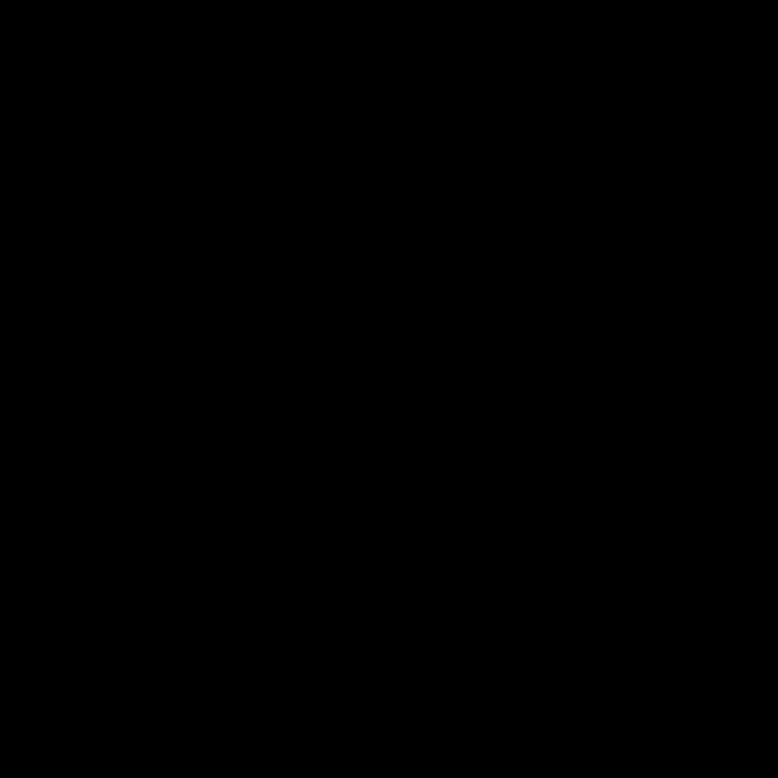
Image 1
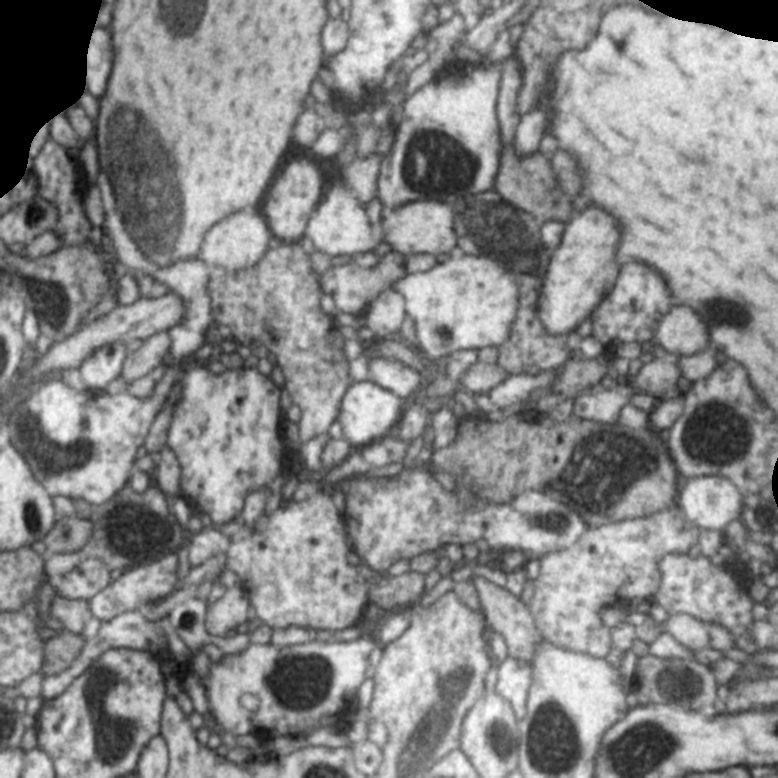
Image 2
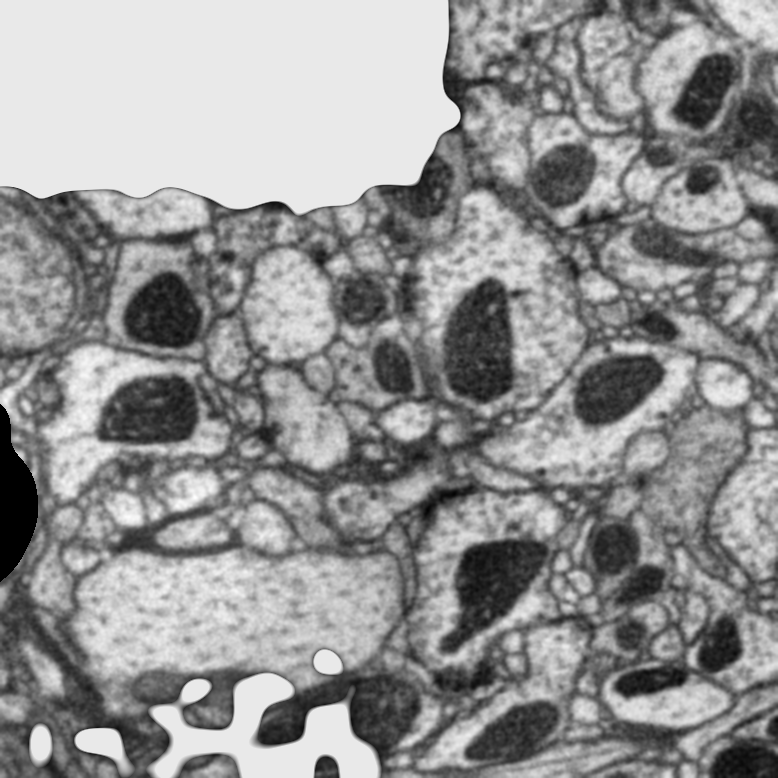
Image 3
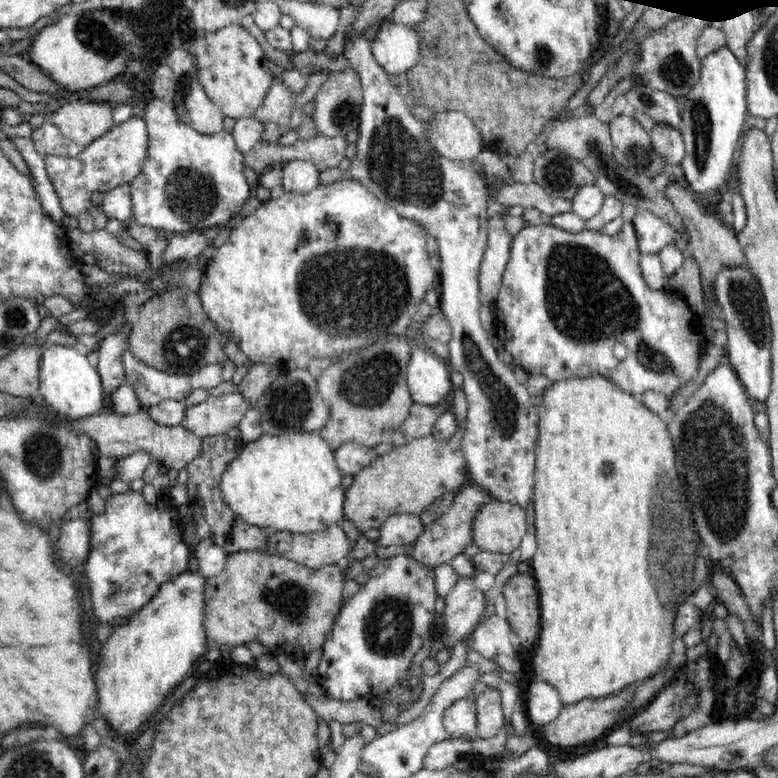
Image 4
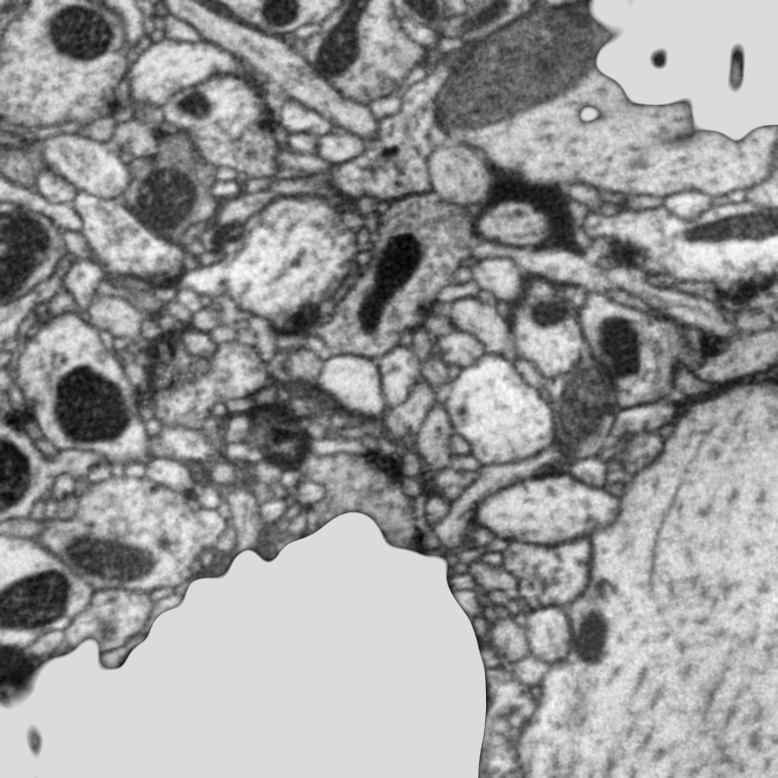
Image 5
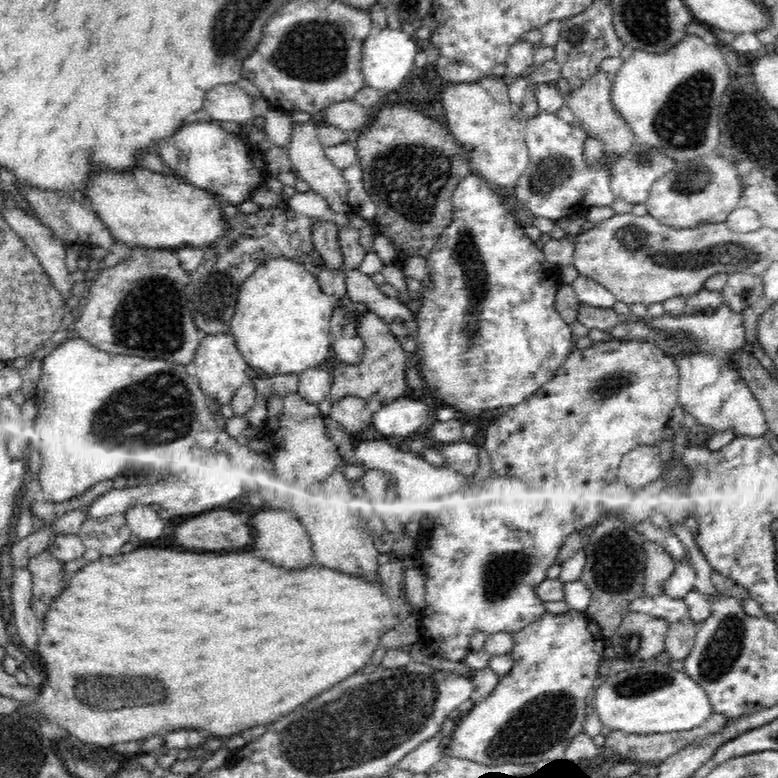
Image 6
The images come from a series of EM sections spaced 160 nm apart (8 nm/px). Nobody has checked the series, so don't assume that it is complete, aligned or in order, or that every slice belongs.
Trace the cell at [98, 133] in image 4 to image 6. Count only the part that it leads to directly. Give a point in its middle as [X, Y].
[591, 104]

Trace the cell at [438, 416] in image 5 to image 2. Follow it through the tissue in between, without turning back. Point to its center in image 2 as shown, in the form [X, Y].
[480, 378]

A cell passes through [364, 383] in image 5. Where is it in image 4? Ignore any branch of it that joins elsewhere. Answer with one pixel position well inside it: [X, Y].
[429, 377]

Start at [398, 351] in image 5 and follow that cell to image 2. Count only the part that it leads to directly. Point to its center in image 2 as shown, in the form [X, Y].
[393, 376]

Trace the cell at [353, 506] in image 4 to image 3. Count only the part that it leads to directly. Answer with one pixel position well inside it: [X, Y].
[311, 433]

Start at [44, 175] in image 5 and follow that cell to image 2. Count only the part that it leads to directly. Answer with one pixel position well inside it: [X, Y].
[74, 614]

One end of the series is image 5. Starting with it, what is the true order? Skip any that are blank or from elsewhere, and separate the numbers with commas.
5, 2, 6, 3, 4

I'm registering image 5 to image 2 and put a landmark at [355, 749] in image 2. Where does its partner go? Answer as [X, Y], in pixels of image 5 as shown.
[43, 496]

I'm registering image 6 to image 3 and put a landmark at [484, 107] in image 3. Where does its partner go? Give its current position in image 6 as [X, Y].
[476, 106]

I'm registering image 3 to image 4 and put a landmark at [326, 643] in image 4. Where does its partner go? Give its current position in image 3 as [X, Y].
[131, 346]

